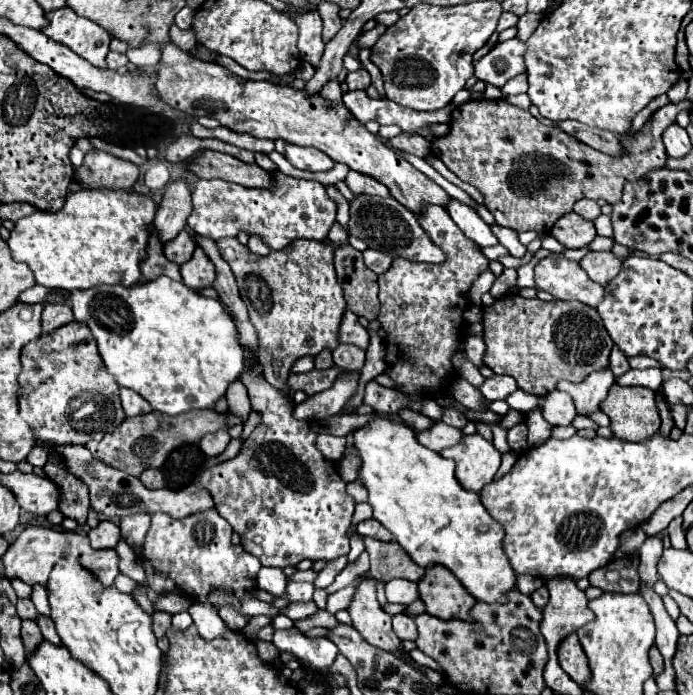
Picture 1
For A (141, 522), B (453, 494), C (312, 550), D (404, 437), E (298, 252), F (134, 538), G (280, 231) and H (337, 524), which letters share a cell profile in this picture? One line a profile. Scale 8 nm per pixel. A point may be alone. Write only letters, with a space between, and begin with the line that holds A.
A F
B D
C H
E
G

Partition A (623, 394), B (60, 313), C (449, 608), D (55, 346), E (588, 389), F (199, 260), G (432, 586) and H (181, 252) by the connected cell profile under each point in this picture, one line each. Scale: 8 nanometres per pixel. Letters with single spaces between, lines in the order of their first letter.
A
B
C G
D
E
F
H

